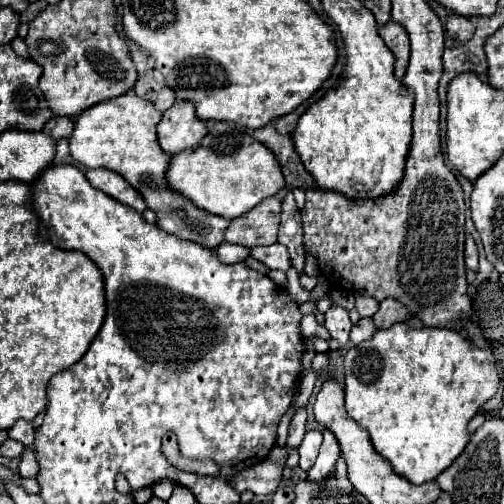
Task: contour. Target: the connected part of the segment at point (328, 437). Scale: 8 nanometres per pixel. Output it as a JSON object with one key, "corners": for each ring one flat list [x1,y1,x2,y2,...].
{"corners":[[323,429,323,445,319,449,319,457,315,461,315,465,311,467,311,471,307,473,307,481,309,483,321,483,325,477,329,477,329,473,333,471,337,459,339,459,339,447,337,447,337,439,333,437,331,431]]}

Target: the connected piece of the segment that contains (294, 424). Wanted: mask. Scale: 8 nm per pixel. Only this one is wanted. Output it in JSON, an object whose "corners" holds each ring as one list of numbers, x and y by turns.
{"corners":[[299,407,291,419,287,447,299,447,301,439,305,435,305,419,307,419,307,407]]}

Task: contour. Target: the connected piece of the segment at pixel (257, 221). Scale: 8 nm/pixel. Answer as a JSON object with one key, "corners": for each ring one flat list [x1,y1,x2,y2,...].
{"corners":[[283,193,267,197,245,215,233,219,231,225,225,229,225,243,237,243,243,247,275,243,279,229,281,197]]}

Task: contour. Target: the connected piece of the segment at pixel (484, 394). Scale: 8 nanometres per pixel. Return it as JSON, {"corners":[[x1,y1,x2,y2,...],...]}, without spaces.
{"corners":[[407,323,379,329,373,339,347,349,343,367,345,409,349,417,369,431,375,451,391,463,393,471,415,485,433,481,461,455,469,443,467,421,499,389,499,375,495,371,495,357,491,351,477,347,471,339,465,339,455,331,435,327,413,329]]}

